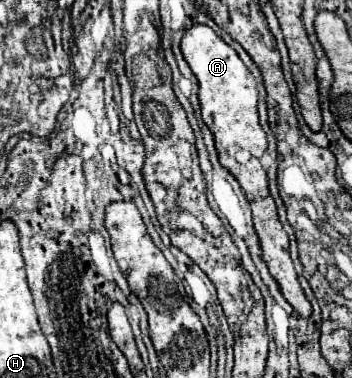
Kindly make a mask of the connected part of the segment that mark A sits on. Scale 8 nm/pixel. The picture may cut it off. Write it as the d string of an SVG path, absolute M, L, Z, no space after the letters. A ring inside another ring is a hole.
M193 25L191 29L185 31L181 39L181 53L199 81L201 115L203 115L203 123L209 127L209 131L215 137L219 163L237 179L251 205L253 227L259 237L263 261L267 263L271 277L277 281L283 297L293 305L293 309L301 317L309 317L311 303L307 301L299 285L297 273L293 269L293 261L289 257L289 237L277 219L277 207L267 189L267 175L259 163L261 155L267 149L267 135L261 129L257 119L255 79L239 59L239 55L207 25Z

